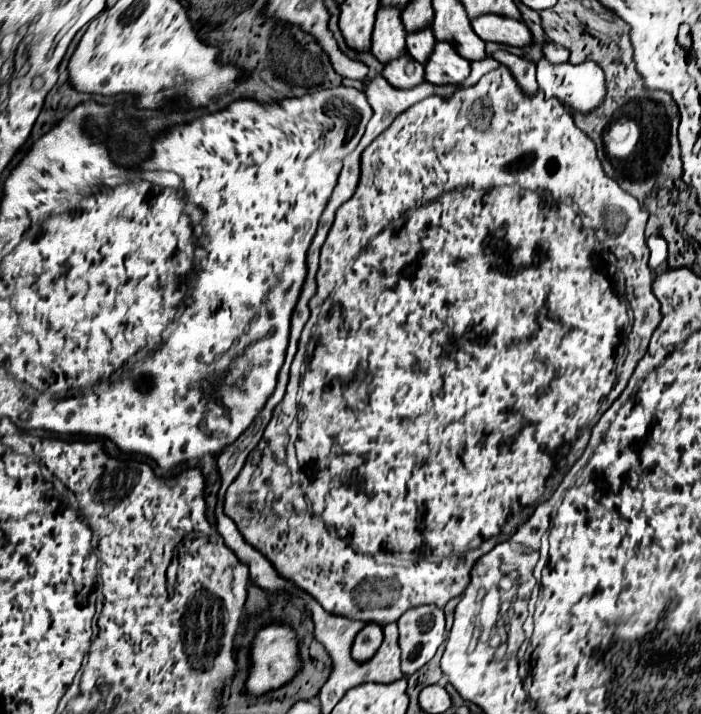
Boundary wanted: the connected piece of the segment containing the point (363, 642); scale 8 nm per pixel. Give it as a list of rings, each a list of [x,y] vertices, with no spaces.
[[[371,621],[371,623],[365,623],[365,627],[357,633],[355,641],[353,641],[353,649],[351,649],[351,655],[355,661],[367,661],[369,657],[375,655],[375,651],[379,649],[383,641],[383,631],[381,631],[381,625]]]

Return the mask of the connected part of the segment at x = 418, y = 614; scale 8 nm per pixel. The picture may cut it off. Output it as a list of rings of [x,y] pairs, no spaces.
[[[421,605],[401,615],[397,625],[401,671],[405,675],[413,675],[433,659],[435,651],[445,641],[445,615],[443,609],[435,605]]]

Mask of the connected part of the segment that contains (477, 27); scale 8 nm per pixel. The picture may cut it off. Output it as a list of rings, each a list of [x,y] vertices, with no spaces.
[[[481,15],[473,23],[473,31],[483,41],[493,41],[509,47],[531,47],[533,35],[529,33],[527,25],[521,25],[521,21],[497,17],[497,15]]]

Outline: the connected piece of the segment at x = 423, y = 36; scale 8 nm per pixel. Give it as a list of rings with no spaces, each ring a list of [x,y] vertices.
[[[429,27],[423,29],[423,31],[417,31],[417,33],[407,35],[407,51],[409,51],[409,55],[411,55],[417,63],[421,63],[421,65],[427,63],[429,55],[433,53],[435,43],[437,43],[437,41],[435,41],[433,31],[431,31]]]

